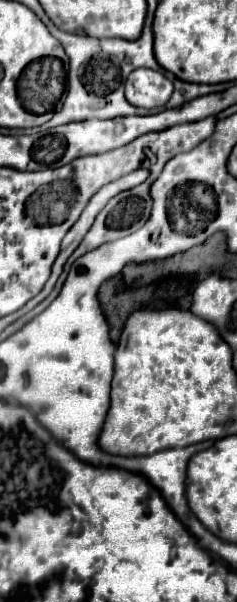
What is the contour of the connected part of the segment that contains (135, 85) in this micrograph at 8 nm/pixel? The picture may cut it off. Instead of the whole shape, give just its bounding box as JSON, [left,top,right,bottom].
[125,67,173,109]

